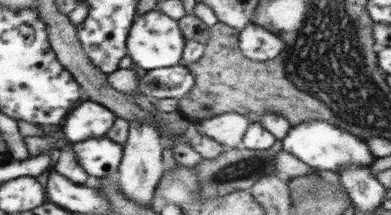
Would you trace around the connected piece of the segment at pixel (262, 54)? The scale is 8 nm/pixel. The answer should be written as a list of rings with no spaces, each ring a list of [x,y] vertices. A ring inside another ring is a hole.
[[[247,24],[238,39],[241,53],[256,62],[275,59],[285,49],[285,40],[259,24]]]

